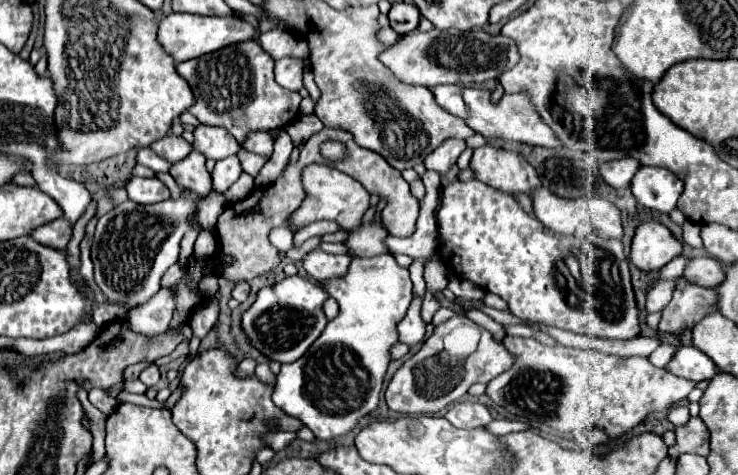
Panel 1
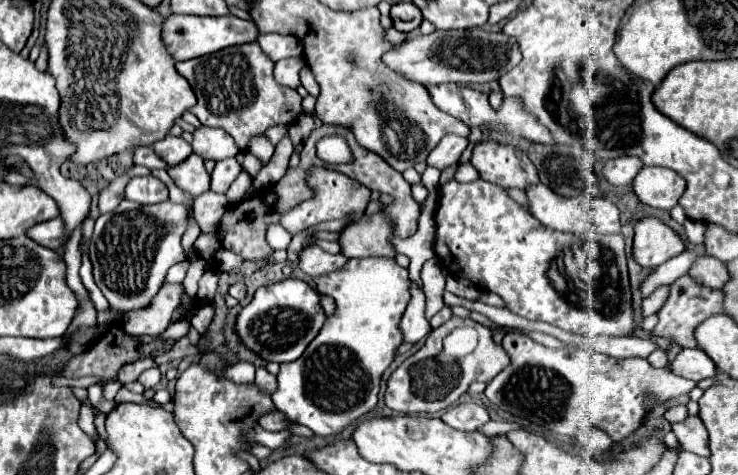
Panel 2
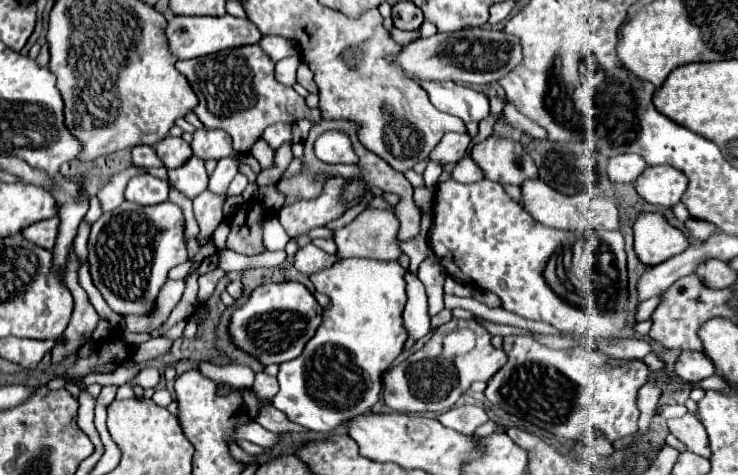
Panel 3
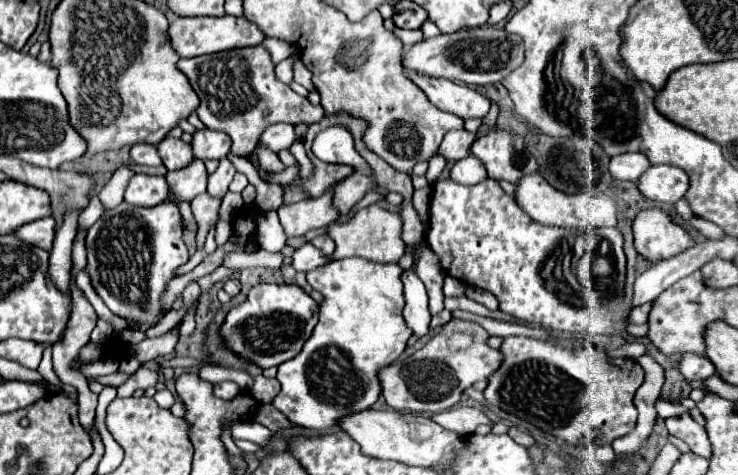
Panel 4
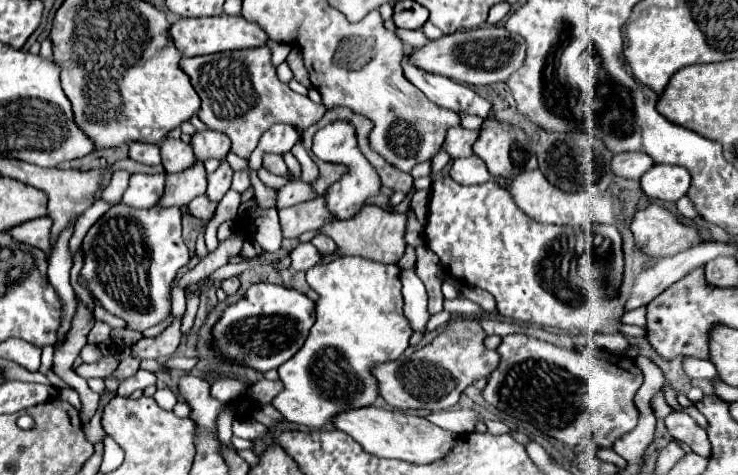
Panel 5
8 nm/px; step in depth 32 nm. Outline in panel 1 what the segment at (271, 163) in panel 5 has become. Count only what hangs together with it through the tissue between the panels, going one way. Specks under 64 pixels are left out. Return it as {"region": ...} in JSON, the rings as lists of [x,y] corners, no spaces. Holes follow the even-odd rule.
{"region":[[[252,132],[248,136],[248,140],[244,142],[244,148],[248,152],[254,152],[254,154],[260,154],[260,156],[266,156],[270,158],[272,156],[272,136],[268,132]]]}

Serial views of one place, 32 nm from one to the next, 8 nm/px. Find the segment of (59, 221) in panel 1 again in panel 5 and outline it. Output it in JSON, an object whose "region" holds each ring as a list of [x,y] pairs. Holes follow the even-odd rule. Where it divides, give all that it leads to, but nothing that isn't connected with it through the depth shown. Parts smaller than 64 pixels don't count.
{"region":[[[42,216],[42,218],[36,218],[36,220],[28,220],[24,224],[12,226],[8,230],[8,234],[22,244],[28,244],[28,246],[34,246],[34,248],[40,248],[40,250],[46,252],[48,250],[50,226],[52,226],[52,222],[48,220],[48,216]]]}

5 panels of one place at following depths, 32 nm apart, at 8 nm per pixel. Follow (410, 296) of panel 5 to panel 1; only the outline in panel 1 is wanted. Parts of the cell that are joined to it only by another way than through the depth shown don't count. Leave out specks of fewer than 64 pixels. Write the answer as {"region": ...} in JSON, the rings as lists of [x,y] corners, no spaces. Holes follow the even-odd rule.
{"region":[[[414,296],[406,316],[402,318],[402,322],[398,324],[398,332],[400,332],[400,342],[414,346],[418,342],[422,342],[424,334],[426,334],[426,322],[420,316],[420,306],[422,306],[422,298]]]}

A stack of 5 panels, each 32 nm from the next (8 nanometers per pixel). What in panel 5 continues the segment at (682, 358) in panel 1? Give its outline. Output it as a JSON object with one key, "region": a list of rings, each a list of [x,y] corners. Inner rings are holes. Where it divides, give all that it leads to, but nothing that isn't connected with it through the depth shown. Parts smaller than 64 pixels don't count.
{"region":[[[684,358],[684,370],[690,378],[698,378],[698,380],[712,380],[716,378],[716,368],[710,360],[692,360],[692,358]]]}

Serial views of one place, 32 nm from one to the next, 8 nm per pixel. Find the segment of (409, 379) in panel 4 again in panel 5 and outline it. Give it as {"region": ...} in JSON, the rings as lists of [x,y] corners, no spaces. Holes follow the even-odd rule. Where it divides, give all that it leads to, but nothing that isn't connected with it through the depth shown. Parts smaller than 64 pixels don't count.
{"region":[[[454,320],[446,332],[436,336],[430,344],[416,350],[404,360],[390,360],[372,366],[372,374],[378,380],[378,394],[392,406],[400,410],[448,410],[452,408],[462,390],[470,386],[476,378],[490,376],[500,362],[498,352],[488,350],[482,340],[486,332],[478,322]]]}

